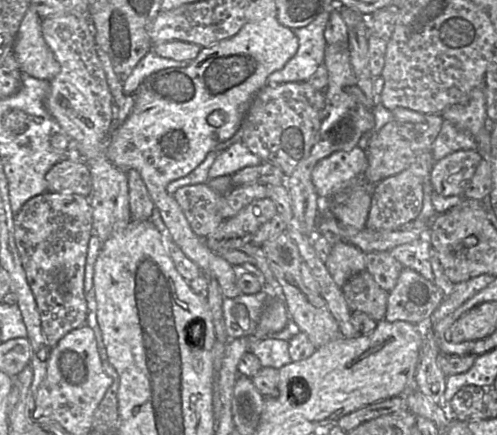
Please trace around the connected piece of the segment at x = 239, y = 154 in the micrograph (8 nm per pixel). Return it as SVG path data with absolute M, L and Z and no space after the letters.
M241 141L217 153L208 171L208 178L231 176L238 170L260 164L262 160L253 154Z

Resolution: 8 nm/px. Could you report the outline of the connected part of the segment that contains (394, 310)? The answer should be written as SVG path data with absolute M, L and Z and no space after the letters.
M403 267L395 286L388 293L383 319L423 325L442 300L443 292L433 282Z

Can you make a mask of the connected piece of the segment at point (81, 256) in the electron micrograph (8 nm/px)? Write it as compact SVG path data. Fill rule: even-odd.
M45 192L31 198L14 215L15 244L35 298L43 335L50 347L73 329L86 325L88 309L84 295L84 267L92 234L92 207L89 198L79 194Z

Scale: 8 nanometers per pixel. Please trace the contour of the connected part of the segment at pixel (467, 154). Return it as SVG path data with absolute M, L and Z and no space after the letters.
M459 150L436 161L430 171L433 191L444 197L463 195L481 160L477 150Z

